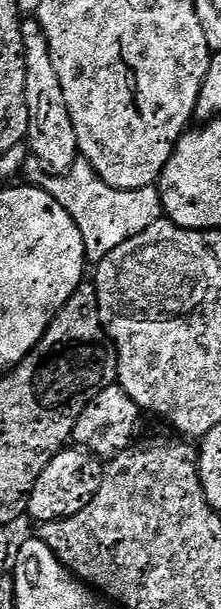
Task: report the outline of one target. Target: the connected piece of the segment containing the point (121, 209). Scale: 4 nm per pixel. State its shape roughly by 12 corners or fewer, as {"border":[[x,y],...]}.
{"border":[[97,178],[70,216],[87,261],[163,219],[157,187],[125,192]]}

